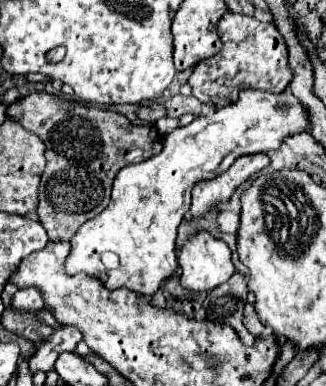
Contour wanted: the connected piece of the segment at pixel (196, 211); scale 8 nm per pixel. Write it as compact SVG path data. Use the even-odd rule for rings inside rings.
M248 154L242 158L236 158L234 164L226 172L218 174L216 178L194 186L192 206L186 212L186 220L202 216L206 210L216 206L218 202L228 200L244 180L248 180L252 174L260 172L268 164L270 164L270 158L266 154Z

